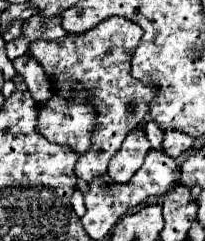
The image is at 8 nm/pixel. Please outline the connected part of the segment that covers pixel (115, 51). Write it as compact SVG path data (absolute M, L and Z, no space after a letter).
M109 17L87 33L67 35L57 41L35 41L29 47L29 53L43 65L61 95L69 95L73 83L81 83L85 89L93 91L91 103L99 113L97 127L93 131L93 145L75 165L75 175L87 183L99 175L105 175L111 157L119 151L127 133L143 123L149 113L149 103L157 93L157 87L139 83L139 79L131 75L131 53L141 37L143 29L139 29L137 23L123 17Z

